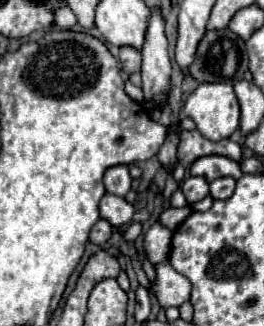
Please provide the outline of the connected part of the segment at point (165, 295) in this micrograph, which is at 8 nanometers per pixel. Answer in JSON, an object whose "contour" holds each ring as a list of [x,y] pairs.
{"contour":[[[168,261],[154,265],[156,281],[152,283],[154,295],[158,295],[160,305],[166,307],[180,307],[184,301],[190,299],[190,281],[180,275]]]}

